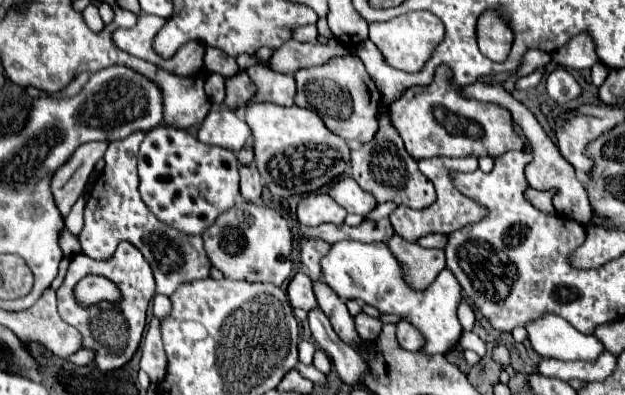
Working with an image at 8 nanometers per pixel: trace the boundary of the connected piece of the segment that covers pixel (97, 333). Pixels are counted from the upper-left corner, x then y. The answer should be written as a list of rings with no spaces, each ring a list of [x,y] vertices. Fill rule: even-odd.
[[[123,241],[123,243],[119,243],[113,257],[107,261],[89,259],[83,253],[75,255],[67,269],[67,277],[65,277],[63,285],[57,289],[57,303],[59,303],[61,319],[67,321],[69,325],[77,325],[77,329],[83,337],[81,347],[95,353],[95,367],[101,373],[109,373],[109,371],[121,369],[135,355],[139,341],[143,337],[145,313],[147,313],[147,307],[149,307],[149,301],[153,295],[155,295],[155,279],[153,279],[151,267],[147,265],[147,261],[143,261],[143,255],[139,253],[139,249],[135,249],[133,245]],[[85,275],[101,275],[101,277],[117,283],[117,287],[121,291],[119,303],[115,303],[115,305],[105,303],[105,311],[101,309],[101,305],[99,307],[81,307],[79,303],[75,303],[71,289]]]

